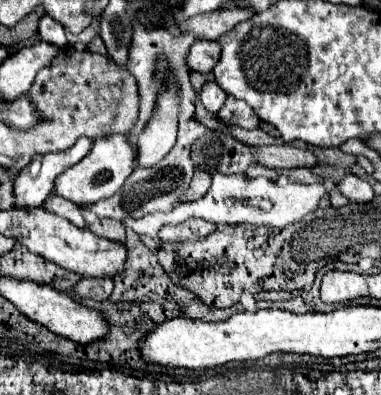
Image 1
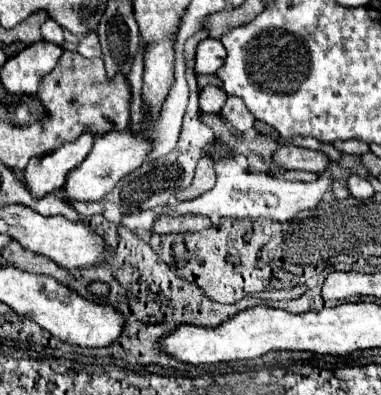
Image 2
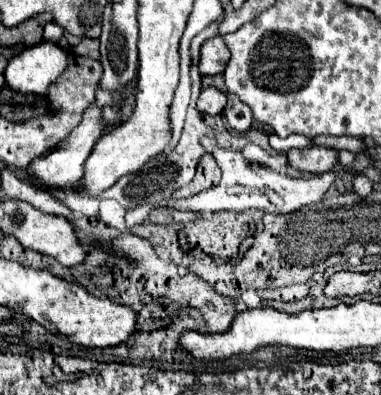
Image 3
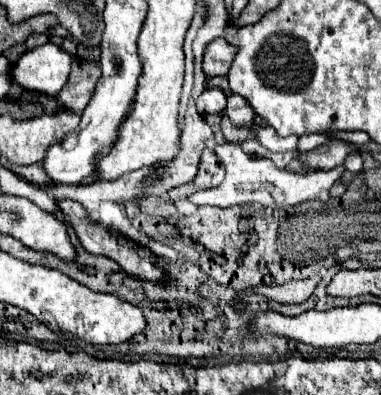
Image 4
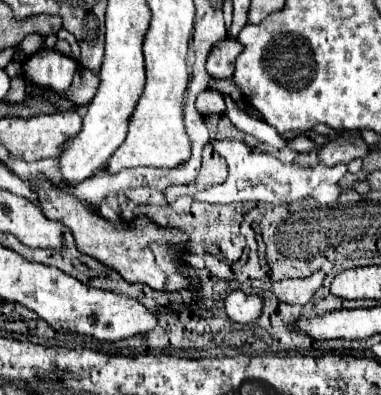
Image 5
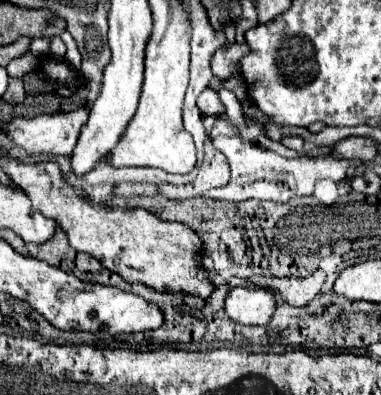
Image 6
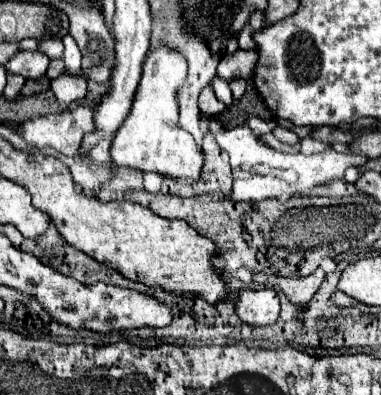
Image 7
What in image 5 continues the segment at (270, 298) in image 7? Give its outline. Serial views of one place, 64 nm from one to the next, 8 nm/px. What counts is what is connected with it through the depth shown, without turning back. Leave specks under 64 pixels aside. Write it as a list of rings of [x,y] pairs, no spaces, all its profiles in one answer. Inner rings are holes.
[[[232,290],[226,296],[226,314],[238,324],[254,324],[264,308],[264,298],[258,294],[246,294],[242,290]]]

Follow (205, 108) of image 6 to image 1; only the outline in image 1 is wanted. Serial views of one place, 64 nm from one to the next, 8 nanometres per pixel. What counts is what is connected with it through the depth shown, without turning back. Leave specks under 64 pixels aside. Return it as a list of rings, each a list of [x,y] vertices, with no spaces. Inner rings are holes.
[[[216,82],[204,84],[204,88],[202,88],[202,92],[200,92],[200,102],[202,102],[202,106],[204,106],[208,112],[216,114],[216,112],[222,108],[224,100],[226,100],[226,92],[224,92]]]

